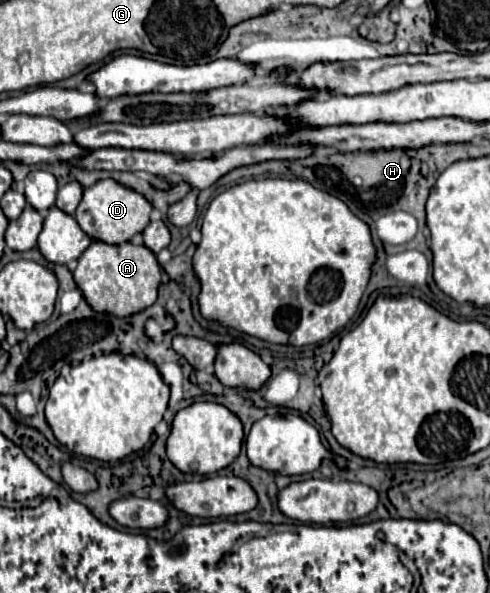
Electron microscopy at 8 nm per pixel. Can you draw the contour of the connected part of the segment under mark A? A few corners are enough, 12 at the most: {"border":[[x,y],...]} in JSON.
{"border":[[93,241],[73,275],[85,301],[127,317],[153,305],[149,247]]}

